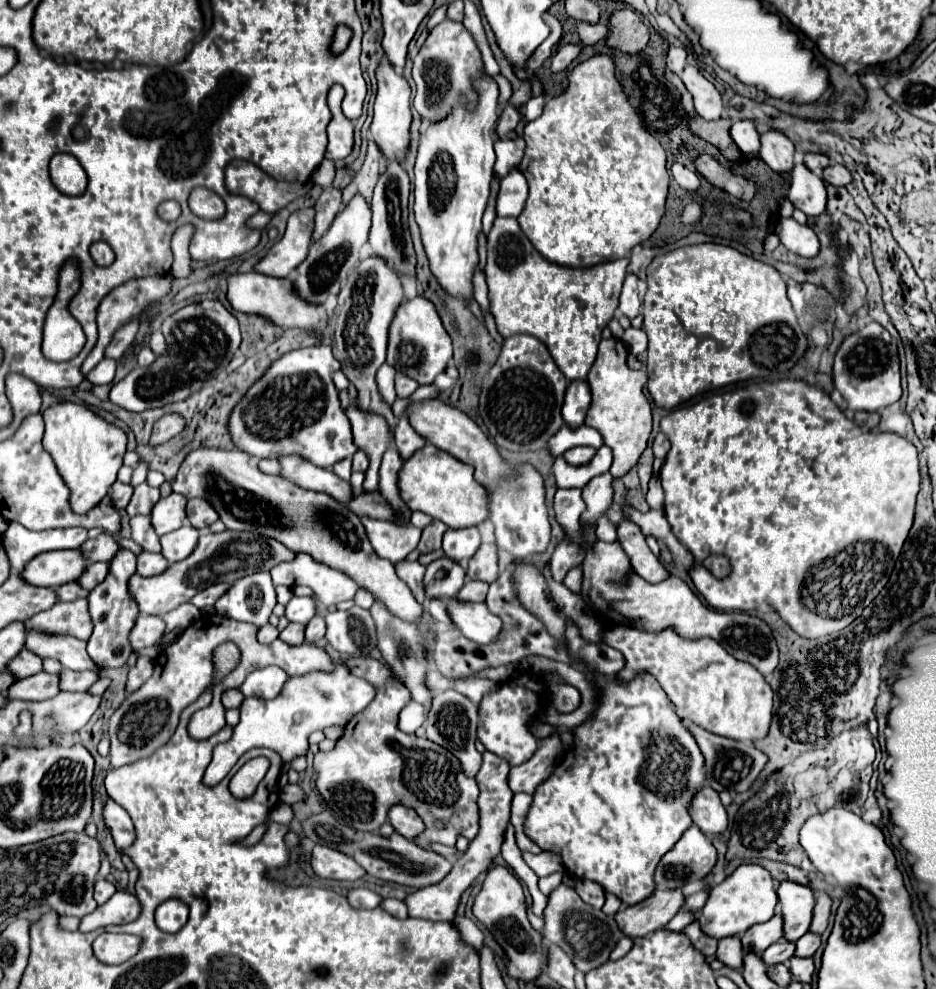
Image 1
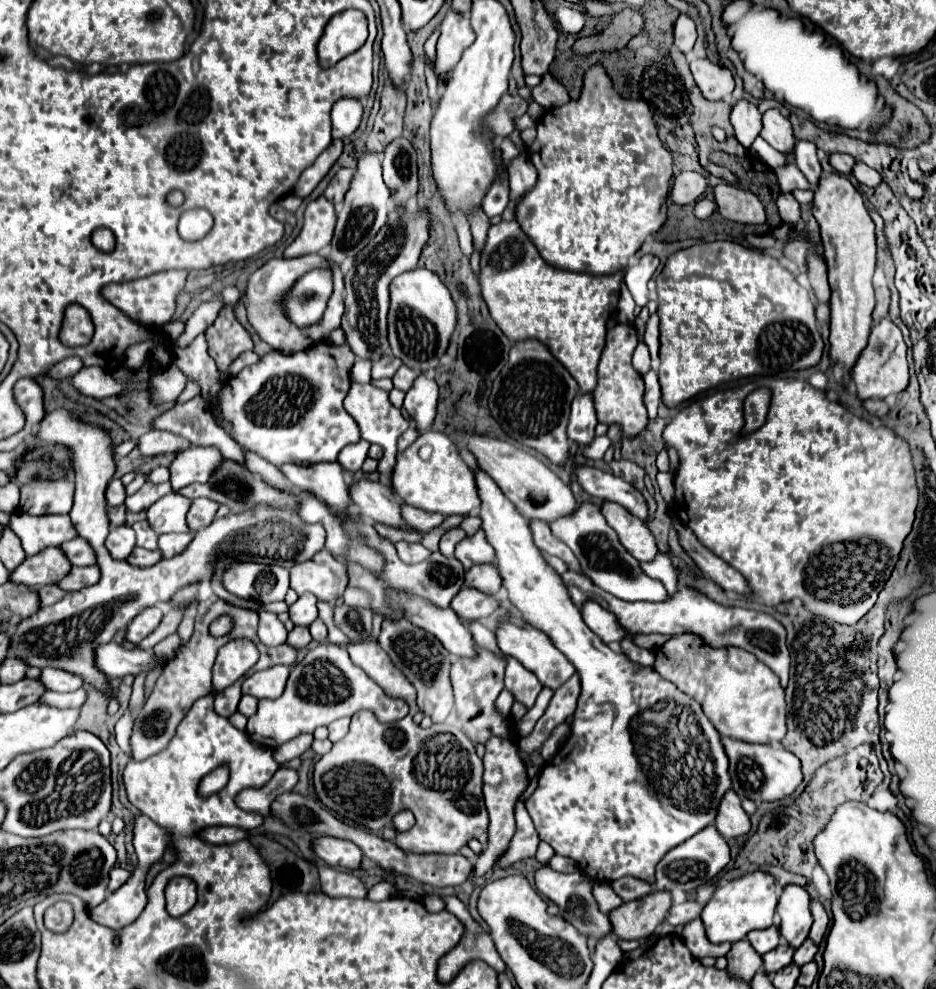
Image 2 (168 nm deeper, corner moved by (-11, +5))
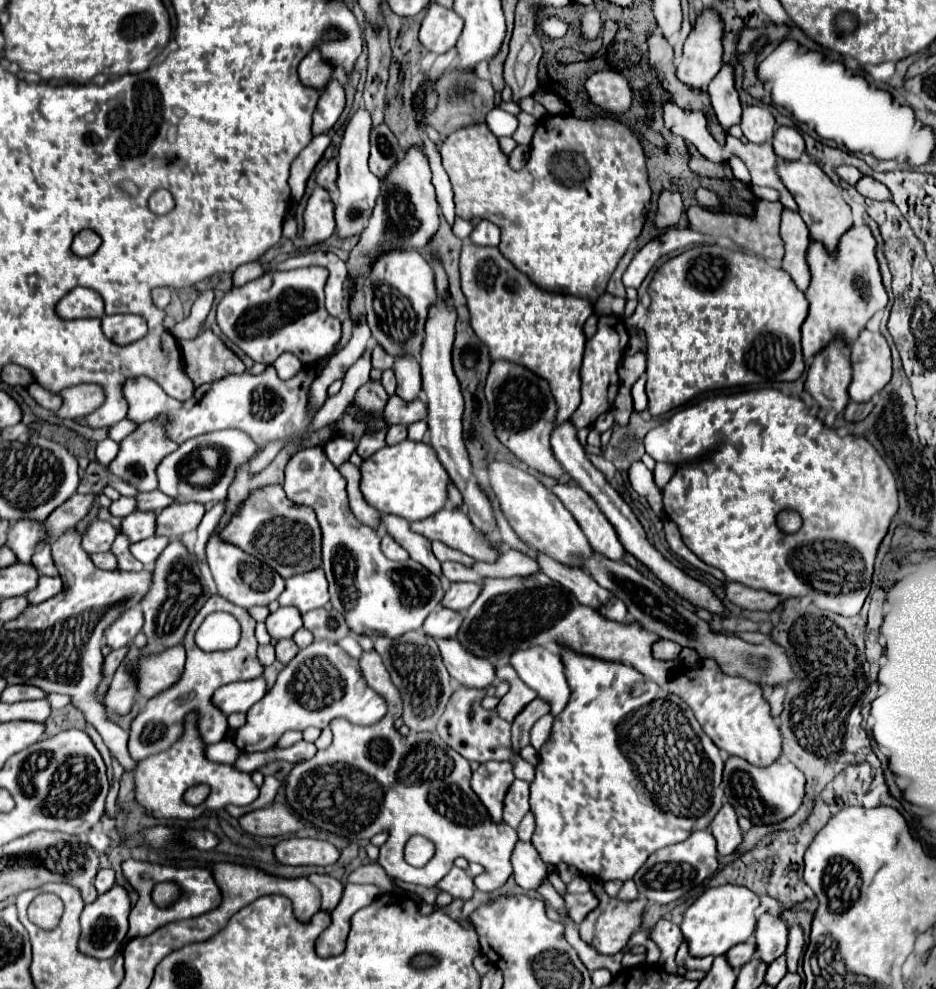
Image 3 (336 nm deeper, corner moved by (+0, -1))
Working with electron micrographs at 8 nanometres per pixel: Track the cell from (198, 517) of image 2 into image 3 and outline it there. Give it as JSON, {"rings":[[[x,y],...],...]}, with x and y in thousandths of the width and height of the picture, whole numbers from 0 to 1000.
{"rings":[[[186,508],[184,512],[177,512],[167,522],[167,542],[190,544],[199,538],[205,538],[205,536],[212,534],[216,522],[218,522],[218,512],[216,510]]]}

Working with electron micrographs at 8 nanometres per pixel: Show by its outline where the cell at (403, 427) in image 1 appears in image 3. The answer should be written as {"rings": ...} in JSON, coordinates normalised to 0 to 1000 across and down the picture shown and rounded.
{"rings":[[[423,362],[419,374],[425,382],[423,398],[432,404],[447,402],[447,396],[451,392],[451,380],[449,380],[447,366],[442,362]]]}

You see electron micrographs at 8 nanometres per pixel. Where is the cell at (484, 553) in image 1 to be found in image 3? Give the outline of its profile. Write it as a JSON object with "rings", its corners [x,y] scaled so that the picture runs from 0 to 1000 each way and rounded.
{"rings":[[[504,588],[481,590],[481,595],[476,597],[476,601],[474,601],[470,611],[474,615],[481,615],[481,617],[487,617],[487,619],[496,619],[511,605],[513,597],[515,597],[515,590],[504,590]]]}

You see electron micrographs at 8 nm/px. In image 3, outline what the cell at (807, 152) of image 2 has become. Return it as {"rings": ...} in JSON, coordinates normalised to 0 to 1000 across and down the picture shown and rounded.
{"rings":[[[831,127],[825,140],[825,148],[835,162],[855,162],[859,156],[859,140],[844,127]]]}

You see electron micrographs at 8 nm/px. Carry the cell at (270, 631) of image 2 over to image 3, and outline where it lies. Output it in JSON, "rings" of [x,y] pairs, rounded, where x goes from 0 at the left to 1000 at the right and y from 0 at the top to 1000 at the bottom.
{"rings":[[[276,653],[276,669],[286,675],[293,669],[293,653]]]}

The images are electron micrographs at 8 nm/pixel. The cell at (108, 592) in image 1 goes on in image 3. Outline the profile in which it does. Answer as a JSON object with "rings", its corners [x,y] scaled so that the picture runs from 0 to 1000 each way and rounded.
{"rings":[[[98,526],[94,536],[88,540],[88,554],[94,558],[94,560],[100,560],[100,558],[115,558],[122,544],[126,542],[126,538],[120,534],[118,528],[111,528],[111,526]]]}

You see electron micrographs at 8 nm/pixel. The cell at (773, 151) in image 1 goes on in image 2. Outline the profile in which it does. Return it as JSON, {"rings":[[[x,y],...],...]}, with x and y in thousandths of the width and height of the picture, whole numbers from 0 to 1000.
{"rings":[[[819,111],[815,115],[815,142],[837,156],[847,156],[849,152],[849,135],[845,123],[832,115],[832,111]]]}

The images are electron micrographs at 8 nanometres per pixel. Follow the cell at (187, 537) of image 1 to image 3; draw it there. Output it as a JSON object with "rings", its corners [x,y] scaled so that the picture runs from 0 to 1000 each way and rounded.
{"rings":[[[162,542],[162,544],[156,544],[156,546],[150,546],[150,548],[141,550],[139,558],[154,572],[160,572],[160,570],[167,568],[167,564],[177,554],[177,550],[179,550],[179,544],[175,544],[175,542]]]}

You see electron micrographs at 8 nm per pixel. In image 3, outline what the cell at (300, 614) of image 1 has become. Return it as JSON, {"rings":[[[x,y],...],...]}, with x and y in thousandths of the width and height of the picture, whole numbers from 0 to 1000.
{"rings":[[[314,613],[297,615],[284,625],[284,637],[293,647],[312,645],[318,635],[323,635],[323,623]]]}

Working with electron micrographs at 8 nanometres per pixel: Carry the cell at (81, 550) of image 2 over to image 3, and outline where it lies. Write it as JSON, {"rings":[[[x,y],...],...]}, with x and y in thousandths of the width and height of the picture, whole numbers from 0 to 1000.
{"rings":[[[52,550],[47,551],[34,562],[32,570],[38,572],[41,580],[47,580],[47,582],[60,582],[62,580],[62,576],[58,572],[58,566],[56,566],[54,552]]]}

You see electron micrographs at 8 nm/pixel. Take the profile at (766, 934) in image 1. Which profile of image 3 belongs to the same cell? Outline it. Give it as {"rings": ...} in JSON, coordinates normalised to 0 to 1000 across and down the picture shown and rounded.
{"rings":[[[795,952],[788,957],[782,957],[782,961],[778,961],[778,965],[774,965],[778,969],[778,975],[788,983],[808,963],[808,954],[806,952]]]}

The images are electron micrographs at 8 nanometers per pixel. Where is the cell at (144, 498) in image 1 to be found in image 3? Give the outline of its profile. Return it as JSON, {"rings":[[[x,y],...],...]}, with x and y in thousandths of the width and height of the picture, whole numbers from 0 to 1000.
{"rings":[[[128,502],[124,508],[120,508],[120,510],[118,510],[118,514],[115,514],[115,516],[118,516],[118,520],[120,520],[120,522],[132,524],[135,520],[141,520],[141,518],[145,516],[145,506]]]}

